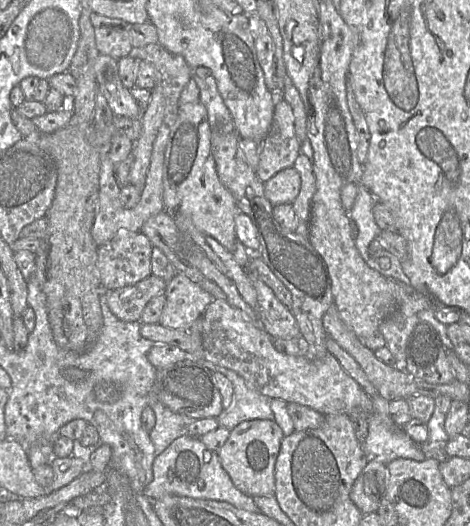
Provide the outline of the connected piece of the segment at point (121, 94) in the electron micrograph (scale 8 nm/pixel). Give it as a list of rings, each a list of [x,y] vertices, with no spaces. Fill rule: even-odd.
[[[99,54],[94,64],[94,71],[98,91],[105,96],[114,115],[132,119],[140,118],[143,111],[139,108],[130,90],[120,80],[118,60]]]

